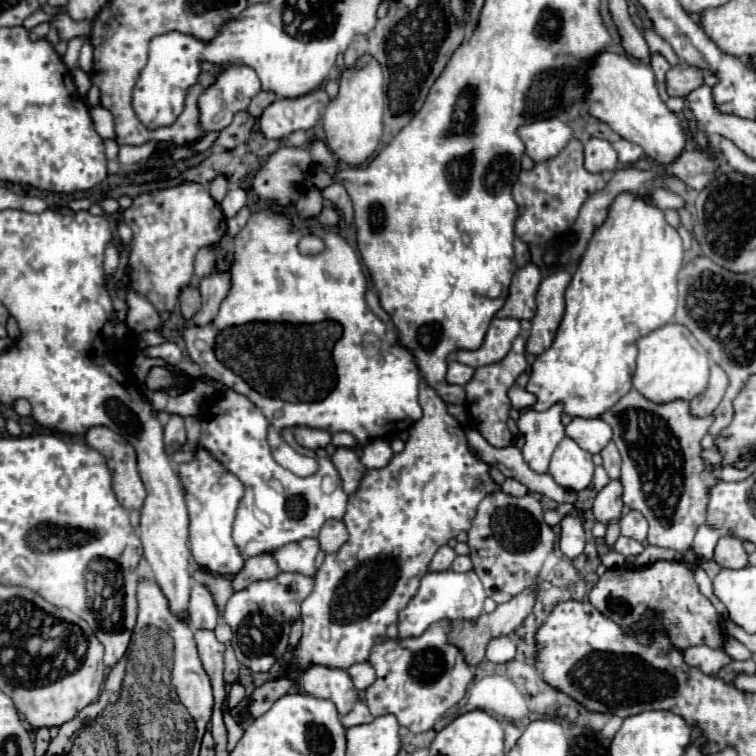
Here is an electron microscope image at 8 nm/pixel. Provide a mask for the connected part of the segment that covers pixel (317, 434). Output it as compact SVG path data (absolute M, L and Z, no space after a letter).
M295 427L293 429L295 433L295 439L301 447L307 447L307 449L323 449L331 443L331 433L323 431L323 429L311 429L311 427Z

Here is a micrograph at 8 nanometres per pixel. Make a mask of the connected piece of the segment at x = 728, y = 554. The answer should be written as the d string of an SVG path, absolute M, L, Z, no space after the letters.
M721 537L715 545L715 555L713 555L713 561L721 567L727 567L727 569L741 569L741 567L747 567L747 553L741 545L741 541L737 537Z

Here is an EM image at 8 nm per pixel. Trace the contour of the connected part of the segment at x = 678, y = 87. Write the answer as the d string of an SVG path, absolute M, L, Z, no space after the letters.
M679 63L667 73L667 91L675 97L687 97L689 91L703 85L703 71L699 67Z

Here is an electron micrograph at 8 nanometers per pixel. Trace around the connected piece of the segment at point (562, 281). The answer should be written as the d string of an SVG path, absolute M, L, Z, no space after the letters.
M559 269L545 277L537 291L537 313L531 321L531 333L527 339L527 353L541 355L551 347L557 327L565 313L565 289L571 281L571 273Z

